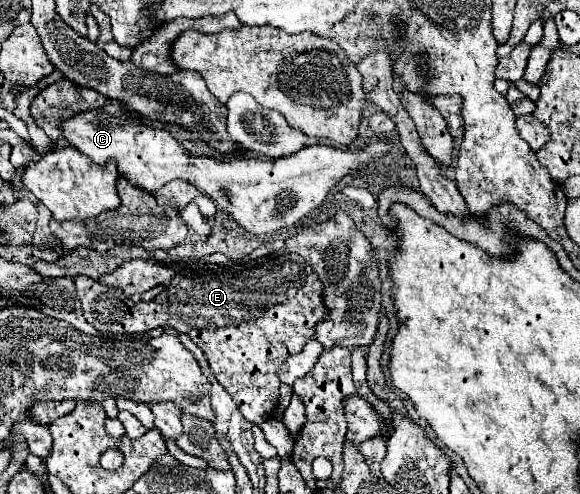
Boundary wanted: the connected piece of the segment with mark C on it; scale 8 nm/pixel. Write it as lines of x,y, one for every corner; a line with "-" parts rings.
111,102
101,110
77,114
75,118
63,122
61,130
65,140
83,154
87,154
93,162
107,164
107,160
115,160
119,174
127,178
133,186
149,194
155,194
171,180
191,182
197,190
207,194
223,212
231,214
237,224
247,232
289,228
293,222
299,222
303,216
315,210
329,194
329,188
335,186
343,176
357,170
367,160
387,154
391,148
389,142
371,138
367,140
367,148
359,152
337,150
319,144
299,150
289,158
277,158
271,162
245,158
219,162
215,158
199,158
189,154
189,150
185,150
183,144
175,142
167,130
147,128
139,122
137,116
131,116
127,110
123,110
123,104
119,102

